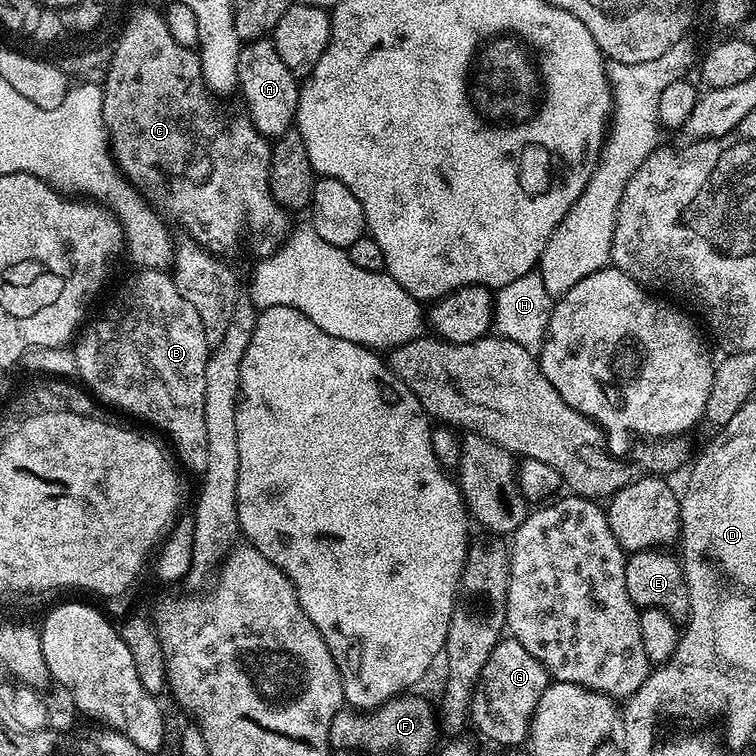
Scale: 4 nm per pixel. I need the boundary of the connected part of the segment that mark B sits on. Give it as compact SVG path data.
M141 268L133 273L113 294L112 301L104 308L104 316L98 317L97 320L89 319L79 329L74 340L76 376L84 379L89 384L87 387L91 395L104 404L113 404L132 416L141 416L142 419L149 420L154 427L168 432L181 462L190 471L203 473L208 453L204 399L210 345L206 330L202 330L202 318L198 318L198 310L194 310L194 306L190 306L190 302L182 298L175 279L167 271Z

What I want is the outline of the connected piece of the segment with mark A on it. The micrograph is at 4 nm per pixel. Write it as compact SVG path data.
M270 38L245 43L238 54L238 92L244 95L246 115L266 138L279 138L293 131L300 101L298 77L282 62Z

